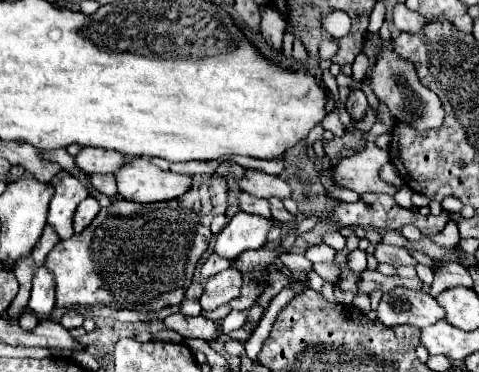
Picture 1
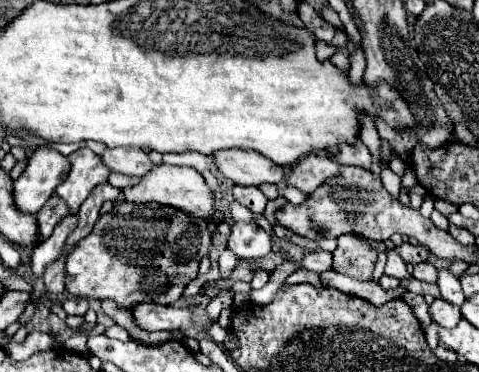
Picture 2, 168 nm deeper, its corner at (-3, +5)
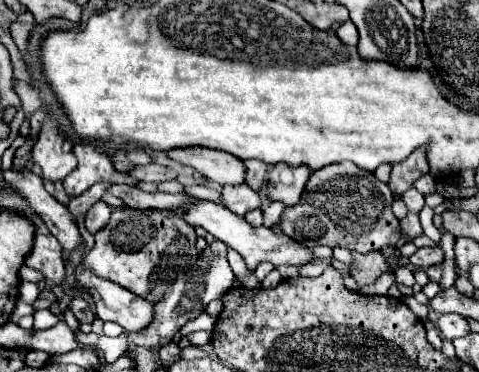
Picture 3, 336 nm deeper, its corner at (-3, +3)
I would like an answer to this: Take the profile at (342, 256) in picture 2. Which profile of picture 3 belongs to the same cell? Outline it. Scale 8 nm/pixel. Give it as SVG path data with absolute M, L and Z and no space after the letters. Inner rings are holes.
M379 251L373 253L353 253L355 267L351 267L351 275L359 285L371 285L377 277L389 271L385 257Z

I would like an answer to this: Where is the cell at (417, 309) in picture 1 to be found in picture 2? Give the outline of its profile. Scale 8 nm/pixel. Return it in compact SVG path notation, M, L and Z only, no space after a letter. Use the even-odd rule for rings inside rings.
M435 299L429 306L429 314L435 323L439 323L443 327L453 327L453 325L457 325L457 321L461 321L459 307L447 303L445 299Z

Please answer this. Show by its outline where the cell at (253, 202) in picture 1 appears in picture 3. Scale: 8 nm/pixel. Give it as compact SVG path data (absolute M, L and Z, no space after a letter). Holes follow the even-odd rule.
M245 183L225 185L221 191L221 205L233 211L235 215L245 215L251 209L259 209L261 197Z

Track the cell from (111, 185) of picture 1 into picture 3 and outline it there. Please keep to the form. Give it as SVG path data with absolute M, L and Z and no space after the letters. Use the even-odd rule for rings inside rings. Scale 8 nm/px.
M165 181L165 183L139 183L143 191L163 191L163 193L177 194L184 192L184 187L179 181Z

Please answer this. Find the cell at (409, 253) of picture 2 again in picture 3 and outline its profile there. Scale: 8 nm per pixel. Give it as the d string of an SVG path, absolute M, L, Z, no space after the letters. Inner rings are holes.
M425 247L425 249L417 249L417 251L409 257L409 261L411 261L411 265L417 267L417 269L427 269L427 267L431 267L431 265L443 263L443 257L445 257L445 253L443 253L441 247Z

